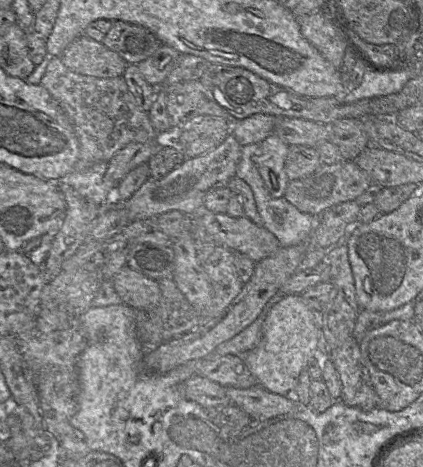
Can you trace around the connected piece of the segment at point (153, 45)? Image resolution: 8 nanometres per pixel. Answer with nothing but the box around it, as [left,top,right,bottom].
[102,21,163,65]

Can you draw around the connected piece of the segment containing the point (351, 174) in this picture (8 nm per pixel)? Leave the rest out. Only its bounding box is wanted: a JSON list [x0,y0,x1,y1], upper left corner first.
[283,160,371,216]

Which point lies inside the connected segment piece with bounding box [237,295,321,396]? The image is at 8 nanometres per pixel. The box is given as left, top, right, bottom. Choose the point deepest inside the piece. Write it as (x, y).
(290, 335)

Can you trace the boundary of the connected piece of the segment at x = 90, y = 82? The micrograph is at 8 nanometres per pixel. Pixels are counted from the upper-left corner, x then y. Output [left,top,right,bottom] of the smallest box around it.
[40,57,158,171]

